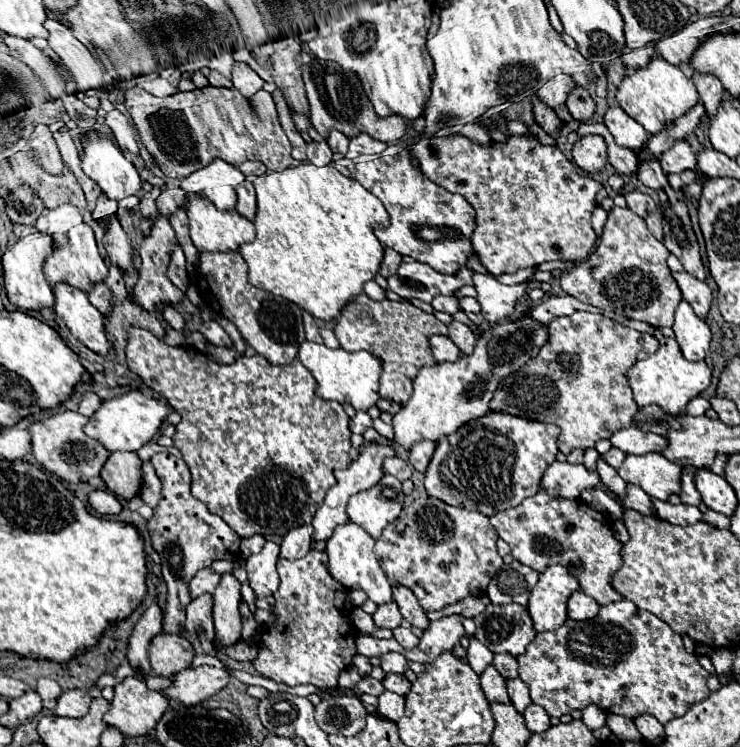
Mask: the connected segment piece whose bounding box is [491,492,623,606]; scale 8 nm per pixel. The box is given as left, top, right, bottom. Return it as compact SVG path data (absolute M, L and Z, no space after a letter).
M537 492L535 496L523 500L519 506L493 514L491 524L495 526L499 538L511 546L511 556L537 572L543 572L553 564L567 568L579 564L577 578L581 592L595 598L599 606L605 606L623 600L623 596L619 596L611 584L613 574L623 566L623 544L613 536L611 526L595 516L603 514L591 510L581 500L555 500L545 492Z

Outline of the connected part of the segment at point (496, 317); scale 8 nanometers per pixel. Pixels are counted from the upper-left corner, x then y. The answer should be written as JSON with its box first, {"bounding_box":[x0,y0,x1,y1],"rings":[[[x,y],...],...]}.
{"bounding_box":[473,272,529,324],"rings":[[[477,272],[473,276],[473,282],[477,290],[477,302],[481,304],[481,314],[491,324],[499,324],[507,320],[515,312],[517,298],[525,294],[529,288],[529,282],[505,286],[493,276],[477,274]]]}

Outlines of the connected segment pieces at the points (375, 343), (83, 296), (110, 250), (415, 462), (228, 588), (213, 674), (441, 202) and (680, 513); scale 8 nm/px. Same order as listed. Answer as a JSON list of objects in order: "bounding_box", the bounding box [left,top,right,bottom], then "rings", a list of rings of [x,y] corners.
[{"bounding_box":[335,294,447,404],"rings":[[[367,294],[355,296],[341,312],[341,318],[335,326],[335,336],[343,350],[367,350],[383,364],[379,394],[385,400],[397,404],[407,404],[411,398],[413,378],[423,366],[433,366],[433,354],[429,348],[429,338],[433,334],[447,334],[447,326],[439,322],[433,314],[427,314],[413,304],[405,302],[373,302]]]},{"bounding_box":[53,282,113,356],"rings":[[[59,282],[53,288],[55,314],[65,322],[69,332],[95,354],[107,356],[113,344],[105,334],[105,316],[89,302],[87,292]]]},{"bounding_box":[103,216,135,274],"rings":[[[111,216],[109,224],[107,224],[103,246],[105,246],[109,260],[115,266],[119,266],[127,274],[131,274],[135,270],[135,266],[133,266],[133,246],[131,246],[127,234],[123,232],[123,228],[121,228],[121,224],[115,216]]]},{"bounding_box":[409,440,435,472],"rings":[[[421,440],[417,442],[411,450],[409,450],[409,464],[419,470],[419,472],[425,472],[427,466],[429,466],[429,460],[435,452],[435,442],[429,442],[429,440]]]},{"bounding_box":[213,574,241,646],"rings":[[[223,574],[213,594],[213,620],[215,620],[215,646],[231,646],[241,640],[241,616],[239,598],[241,584],[235,576]]]},{"bounding_box":[163,666,229,706],"rings":[[[199,666],[187,668],[173,676],[173,684],[163,690],[169,706],[197,706],[215,692],[219,692],[229,682],[229,672],[225,668]]]},{"bounding_box":[331,144,475,274],"rings":[[[393,144],[383,154],[359,156],[355,160],[341,158],[331,162],[333,168],[349,178],[355,178],[363,188],[375,194],[389,212],[391,224],[385,230],[377,230],[375,236],[387,248],[413,260],[425,262],[441,274],[455,274],[467,264],[471,248],[471,234],[475,230],[475,210],[461,196],[451,194],[445,188],[431,182],[421,170],[413,168],[409,152]]]},{"bounding_box":[653,500,703,526],"rings":[[[653,500],[655,508],[657,508],[657,516],[661,520],[667,520],[669,524],[679,524],[679,526],[687,526],[687,524],[695,524],[703,520],[703,514],[697,506],[687,506],[687,504],[669,504],[669,502],[661,502],[661,500]]]}]

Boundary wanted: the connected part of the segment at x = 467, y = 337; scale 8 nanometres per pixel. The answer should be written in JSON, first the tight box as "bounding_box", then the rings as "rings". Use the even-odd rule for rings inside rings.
{"bounding_box":[447,320,477,354],"rings":[[[455,320],[449,324],[449,334],[447,336],[461,350],[461,354],[471,354],[475,344],[477,344],[477,336],[471,332],[471,328],[461,324],[461,322],[455,322]]]}

